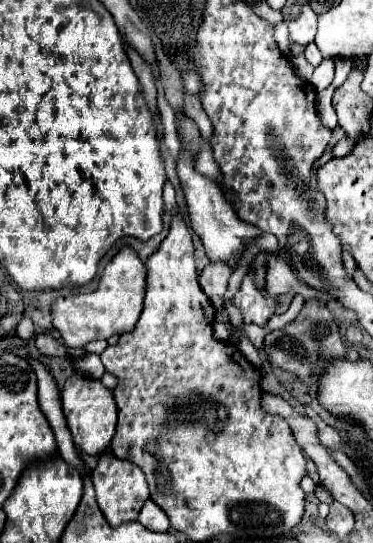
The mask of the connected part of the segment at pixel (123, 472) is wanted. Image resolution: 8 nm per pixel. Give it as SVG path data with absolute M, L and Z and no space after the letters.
M103 453L97 461L97 467L91 473L93 485L95 485L95 495L97 495L97 505L107 517L111 527L119 527L127 521L137 521L141 507L149 499L149 487L145 481L143 471L137 465L131 465L129 461L117 459L113 453Z

